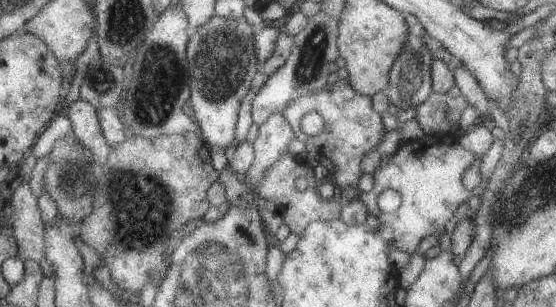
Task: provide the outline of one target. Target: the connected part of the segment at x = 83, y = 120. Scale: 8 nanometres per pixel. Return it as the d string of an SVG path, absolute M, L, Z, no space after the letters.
M73 101L65 107L65 115L71 121L71 135L91 151L91 163L101 169L109 155L109 143L103 139L97 109L87 101Z

